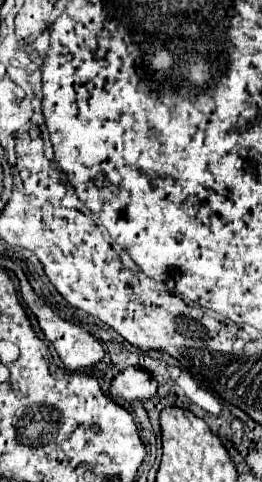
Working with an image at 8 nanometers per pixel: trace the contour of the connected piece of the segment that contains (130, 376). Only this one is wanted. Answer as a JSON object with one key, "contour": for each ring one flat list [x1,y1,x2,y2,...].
{"contour":[[134,366,116,374,110,382,110,394,122,400,148,400,156,394,156,380,146,370,138,370]]}

